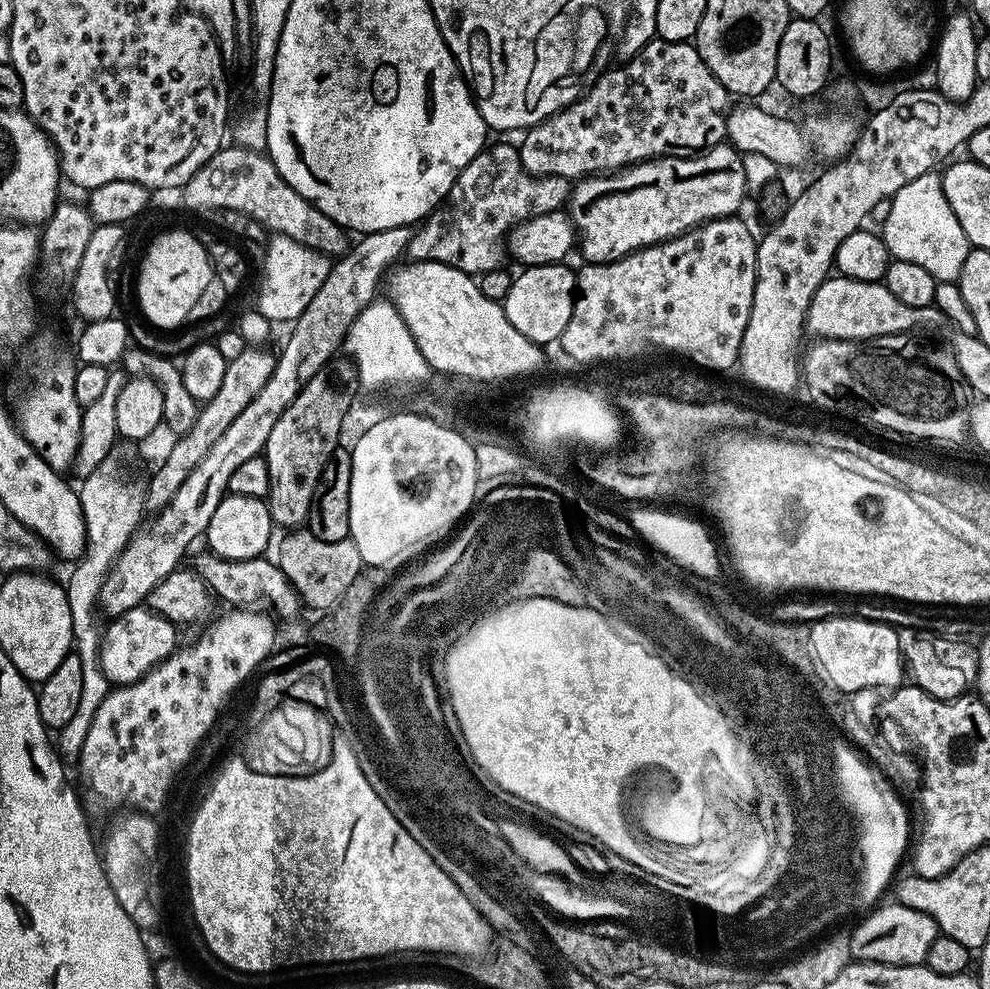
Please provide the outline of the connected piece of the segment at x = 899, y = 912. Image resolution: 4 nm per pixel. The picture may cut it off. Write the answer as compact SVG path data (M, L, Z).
M899 902L881 903L872 908L861 919L861 924L850 932L852 954L856 960L893 964L894 966L914 966L924 964L926 954L930 954L930 946L938 935L934 918L922 914L922 910L914 910Z

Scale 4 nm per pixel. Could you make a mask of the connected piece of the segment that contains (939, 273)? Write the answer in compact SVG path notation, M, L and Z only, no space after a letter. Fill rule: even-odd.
M933 170L922 174L922 178L914 178L914 182L906 182L898 194L887 201L888 213L884 216L884 229L881 236L889 255L895 260L917 263L934 275L937 283L955 283L961 274L962 263L971 252L971 244L966 238L966 230L962 230L958 218L954 218L954 210L950 210L950 202L946 202L946 190L942 190L941 173Z

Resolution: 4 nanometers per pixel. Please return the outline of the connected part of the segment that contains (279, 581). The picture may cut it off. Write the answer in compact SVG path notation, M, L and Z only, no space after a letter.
M207 550L194 564L194 570L209 586L213 597L222 599L236 610L270 610L273 608L284 622L295 621L300 615L302 601L294 586L286 578L279 563L268 561L268 558L259 560L224 560Z

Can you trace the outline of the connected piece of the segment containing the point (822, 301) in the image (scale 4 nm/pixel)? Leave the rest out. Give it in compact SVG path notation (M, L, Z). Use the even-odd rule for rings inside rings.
M832 274L822 282L822 286L818 286L818 294L814 294L814 298L810 302L806 328L809 333L813 332L813 337L825 340L873 340L876 336L912 334L917 330L936 334L932 332L940 332L946 328L946 321L944 315L934 306L915 308L898 302L898 298L894 298L894 294L890 294L890 290L883 282L862 282L849 276Z

